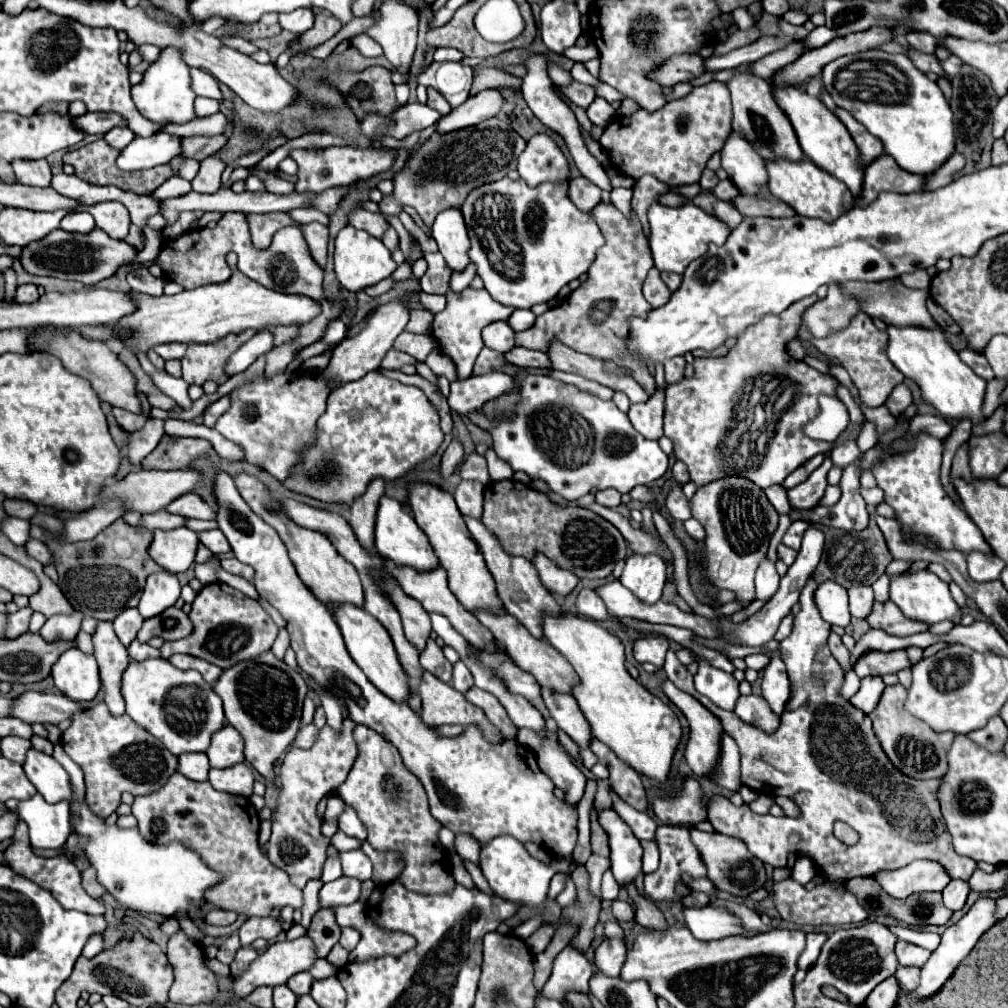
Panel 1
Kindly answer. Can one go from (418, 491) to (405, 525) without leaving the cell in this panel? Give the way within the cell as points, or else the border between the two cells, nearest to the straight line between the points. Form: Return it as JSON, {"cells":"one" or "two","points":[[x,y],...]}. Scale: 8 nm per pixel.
{"cells":"two","points":[[406,505],[412,512],[419,528],[427,535],[435,556],[440,560],[440,567]]}

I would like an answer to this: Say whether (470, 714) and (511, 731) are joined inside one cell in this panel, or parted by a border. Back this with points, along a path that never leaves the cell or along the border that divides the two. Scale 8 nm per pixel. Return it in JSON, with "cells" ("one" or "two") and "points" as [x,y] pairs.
{"cells":"two","points":[[465,695],[465,698],[471,704],[477,706],[477,708],[481,708],[486,719],[489,719],[489,722],[498,728],[502,739]]}

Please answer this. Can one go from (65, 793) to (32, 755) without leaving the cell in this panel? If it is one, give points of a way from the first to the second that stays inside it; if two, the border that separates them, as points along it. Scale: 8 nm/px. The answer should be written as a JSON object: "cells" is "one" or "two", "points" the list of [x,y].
{"cells":"one","points":[[61,792]]}

